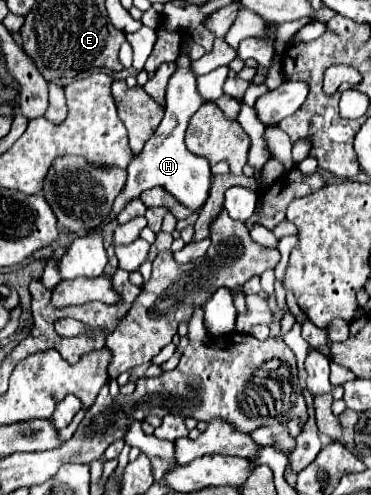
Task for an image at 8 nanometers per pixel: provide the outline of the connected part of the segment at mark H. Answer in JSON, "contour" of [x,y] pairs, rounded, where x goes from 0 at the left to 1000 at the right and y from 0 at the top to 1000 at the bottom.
{"contour":[[[499,71],[499,83],[488,87],[488,107],[472,123],[477,139],[456,160],[450,172],[450,192],[445,192],[445,236],[434,244],[434,253],[423,257],[423,265],[412,269],[412,277],[391,289],[391,301],[380,305],[380,313],[369,313],[353,329],[348,329],[348,362],[337,370],[337,382],[321,390],[315,406],[305,410],[305,430],[294,434],[288,446],[310,442],[321,434],[321,426],[364,398],[375,398],[385,386],[412,382],[412,378],[439,378],[450,382],[482,410],[493,410],[499,418],[509,418],[515,426],[536,426],[553,406],[563,402],[563,386],[574,374],[574,354],[569,354],[569,333],[558,321],[520,313],[499,289],[499,261],[509,240],[526,232],[526,224],[553,208],[553,200],[531,188],[526,180],[526,147],[520,147],[520,119],[509,115],[515,91],[520,91],[520,75]]]}

